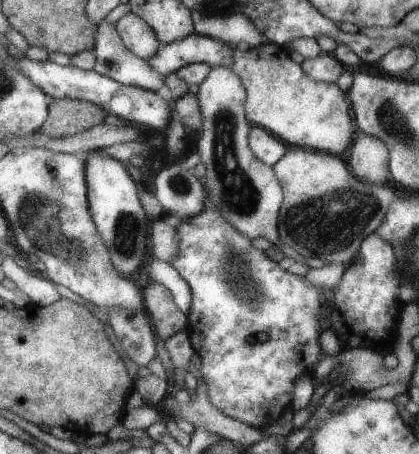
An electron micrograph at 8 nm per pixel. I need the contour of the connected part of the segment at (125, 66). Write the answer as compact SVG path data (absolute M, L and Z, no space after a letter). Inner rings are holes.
M102 20L95 27L93 70L118 83L157 91L164 78L152 71L146 60L137 58L123 43L115 24Z

